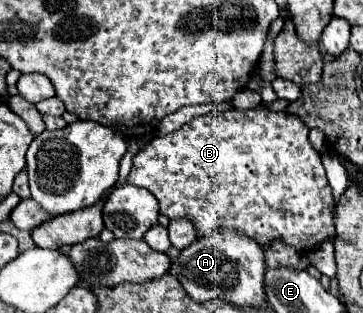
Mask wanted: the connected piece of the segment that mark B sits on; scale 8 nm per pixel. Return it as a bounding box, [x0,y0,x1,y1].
[128,105,334,251]

